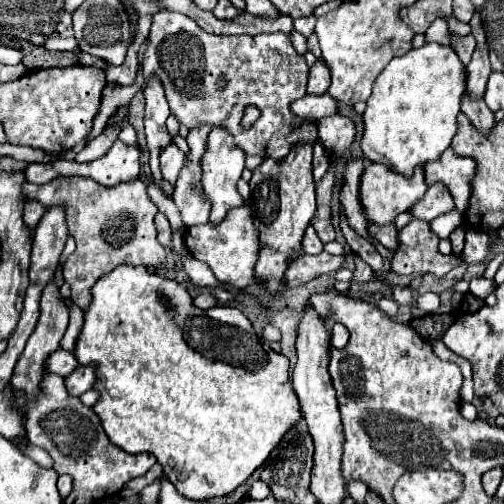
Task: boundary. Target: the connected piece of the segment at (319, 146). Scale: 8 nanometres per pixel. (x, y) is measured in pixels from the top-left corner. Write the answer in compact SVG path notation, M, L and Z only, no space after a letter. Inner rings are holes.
M317 141L317 143L315 143L315 153L313 153L313 177L315 177L315 181L319 181L319 179L327 173L329 163L331 163L329 153L325 151L323 143Z

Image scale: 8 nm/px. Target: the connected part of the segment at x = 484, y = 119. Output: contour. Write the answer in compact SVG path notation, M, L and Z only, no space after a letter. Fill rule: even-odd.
M469 91L463 93L461 97L461 111L471 119L471 123L483 133L491 131L491 127L495 125L495 119L493 119L493 113L489 111L489 107L485 105L483 99L471 99L469 97Z

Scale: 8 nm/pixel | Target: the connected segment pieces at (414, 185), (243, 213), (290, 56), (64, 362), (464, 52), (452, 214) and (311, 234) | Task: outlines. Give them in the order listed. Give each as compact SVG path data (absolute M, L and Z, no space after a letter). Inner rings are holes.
M371 163L363 175L361 175L361 183L359 183L359 195L361 195L361 207L365 211L365 217L371 223L377 225L387 225L393 223L393 219L401 213L401 201L403 201L403 211L409 211L411 205L415 205L427 191L427 183L425 183L425 175L423 175L423 167L417 167L417 171L413 171L413 175L399 175L395 171L391 171L385 165L379 163Z
M241 205L233 211L229 211L229 215L225 215L225 219L217 225L205 223L205 225L187 227L183 239L185 239L189 253L193 257L205 261L219 281L227 281L239 289L257 283L255 265L257 265L257 255L259 255L261 243L259 243L257 227L253 225L253 213L247 205Z
M161 11L153 15L153 25L149 31L149 47L143 61L143 73L145 77L157 75L163 81L165 95L171 107L171 113L177 117L179 123L185 123L189 129L213 123L223 125L229 129L229 133L235 137L235 143L247 153L247 155L263 155L271 159L283 159L293 145L297 143L315 143L317 141L317 125L315 121L299 119L291 113L289 105L305 95L307 87L307 73L309 65L303 55L299 55L291 43L289 35L283 33L261 33L261 35L211 35L203 31L193 19L181 13ZM225 79L225 89L219 89L217 83ZM255 105L261 115L259 119L249 127L241 127L241 119L245 113L245 107Z
M57 349L57 351L53 351L53 355L49 355L49 359L45 363L45 369L47 369L47 373L67 377L69 371L73 371L77 365L79 363L77 363L77 359L73 359L73 353Z
M451 33L449 38L451 39L451 47L466 66L471 60L472 54L476 47L475 38L472 34L461 36L455 33Z
M453 209L453 211L449 211L449 213L443 213L443 215L435 217L435 219L429 223L429 227L431 227L431 231L433 231L439 239L447 239L449 233L461 225L461 219L463 219L463 215Z
M307 227L301 243L303 243L303 251L305 251L305 253L321 253L321 251L323 251L323 243L321 243L321 239L317 237L317 233L315 233L313 227Z

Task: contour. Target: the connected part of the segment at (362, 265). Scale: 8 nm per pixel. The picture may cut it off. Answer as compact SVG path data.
M355 255L355 279L357 281L375 281L375 277L373 277L373 269L359 257L359 255Z

